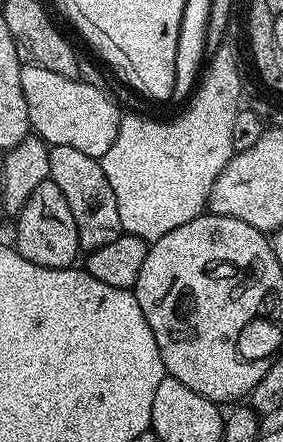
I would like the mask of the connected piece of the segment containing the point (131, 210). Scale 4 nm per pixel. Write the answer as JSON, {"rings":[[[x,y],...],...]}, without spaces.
{"rings":[[[227,42],[222,43],[220,48],[208,55],[207,61],[203,66],[203,73],[200,75],[199,81],[191,97],[188,99],[187,105],[189,107],[174,122],[156,122],[153,118],[140,118],[137,114],[128,113],[122,117],[119,124],[119,132],[115,136],[115,144],[111,144],[111,148],[107,148],[107,152],[99,161],[103,172],[107,176],[107,184],[111,184],[111,192],[115,192],[115,204],[119,204],[119,220],[121,221],[121,229],[124,233],[134,234],[145,239],[146,243],[152,244],[157,239],[162,238],[167,232],[171,232],[171,228],[179,228],[179,224],[187,224],[187,220],[195,220],[200,214],[206,213],[211,188],[215,184],[219,172],[223,172],[223,168],[235,153],[231,144],[231,128],[235,125],[235,116],[242,105],[241,70],[233,62],[233,50],[229,45],[230,43]]]}

